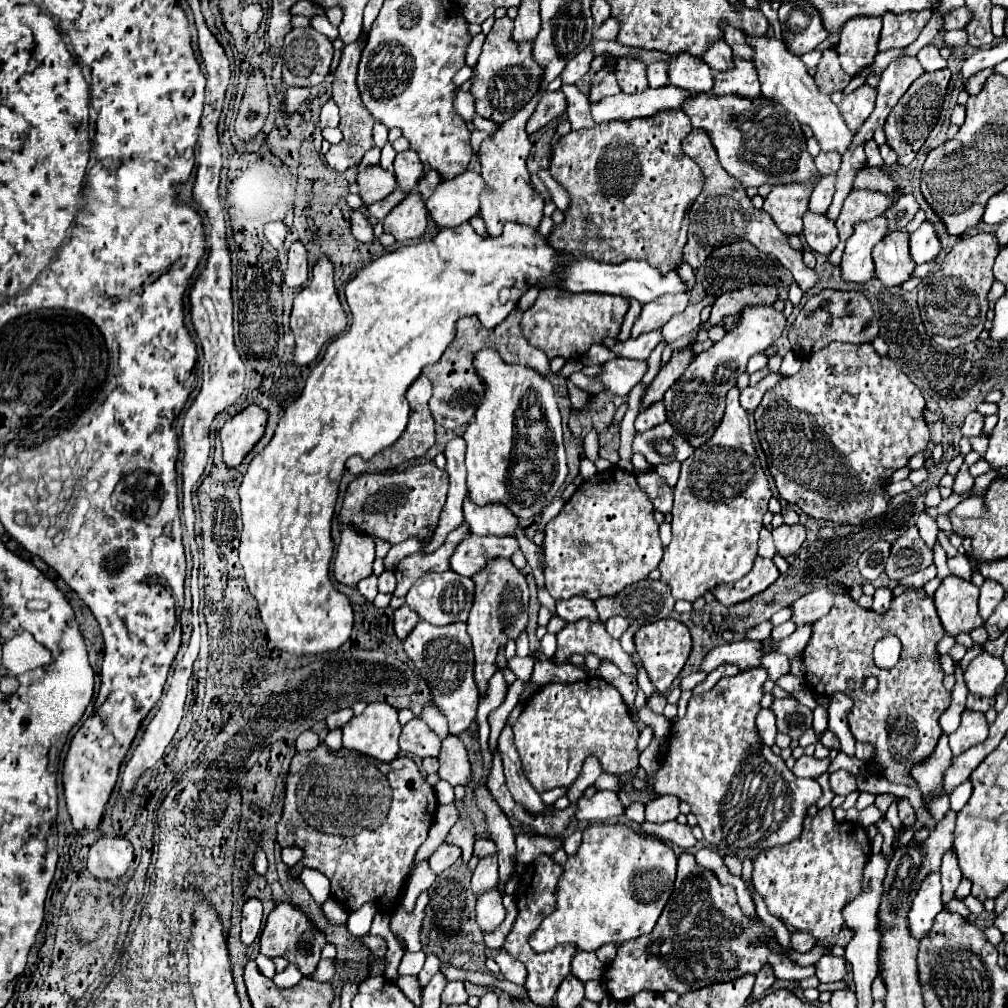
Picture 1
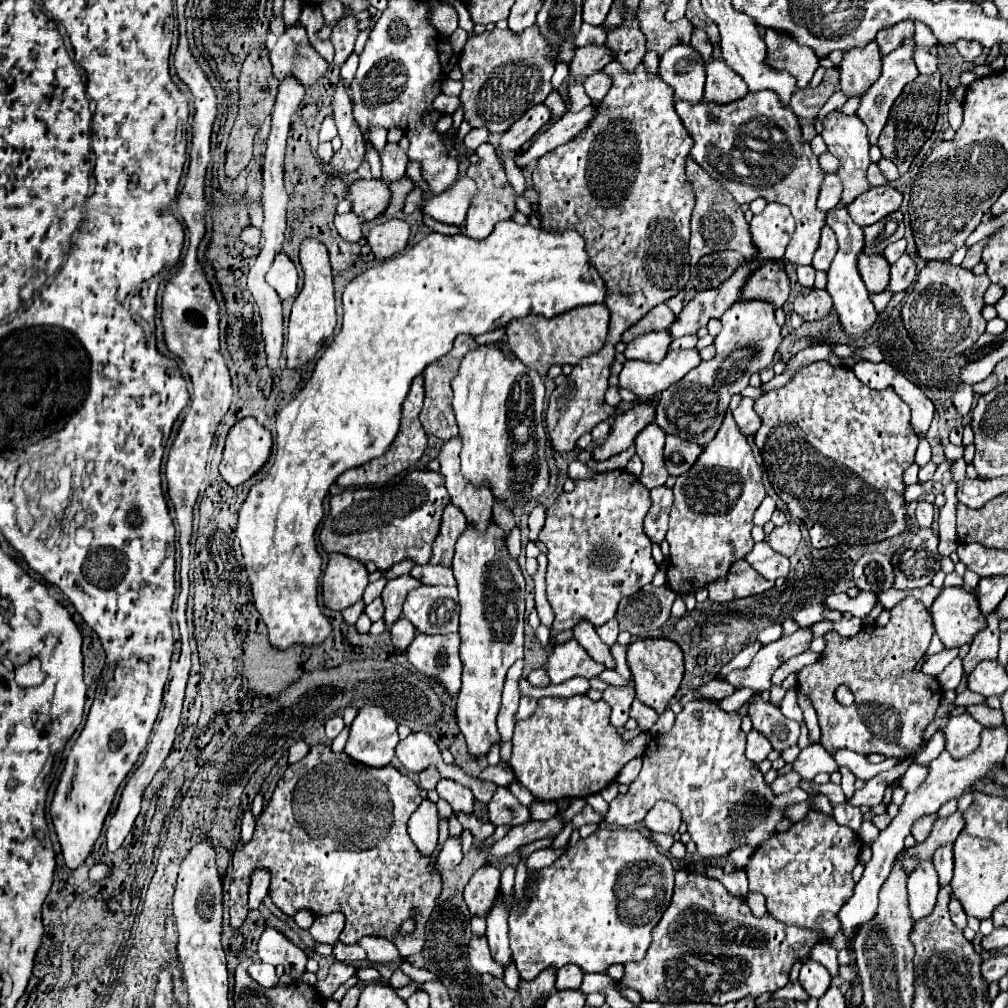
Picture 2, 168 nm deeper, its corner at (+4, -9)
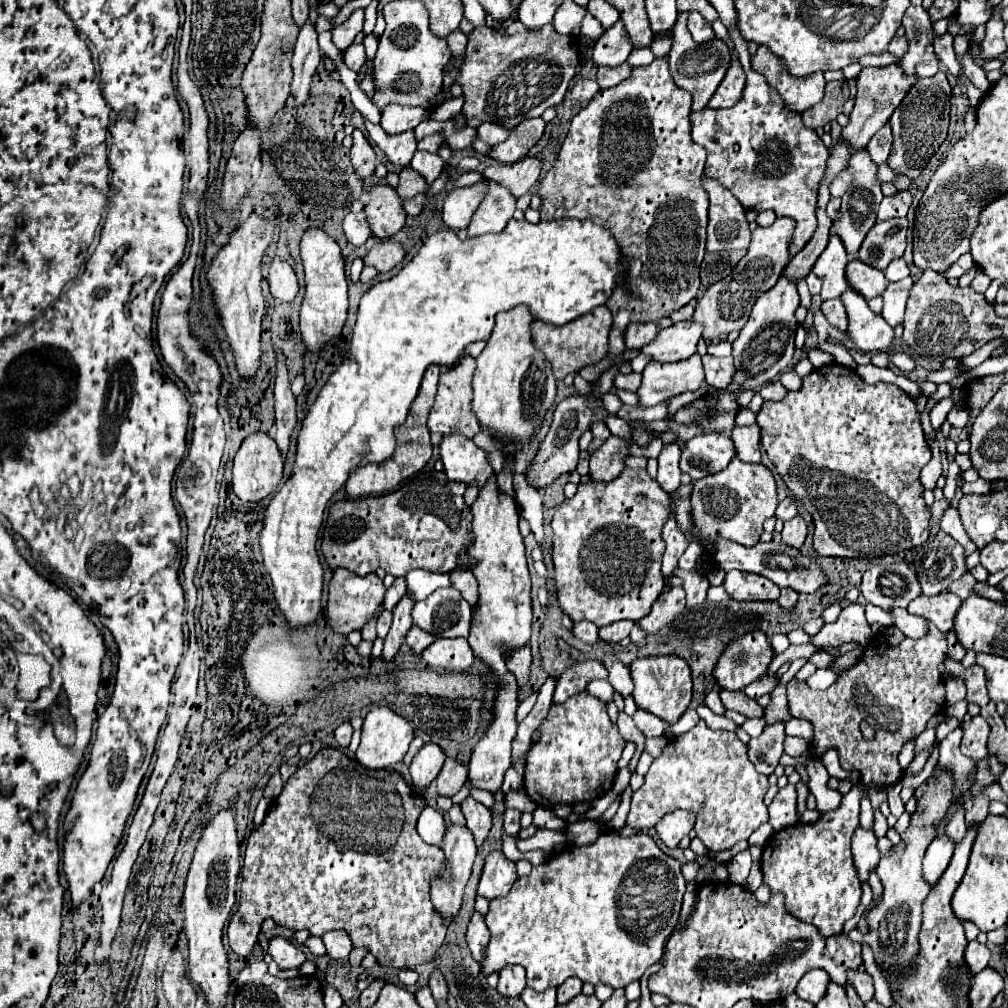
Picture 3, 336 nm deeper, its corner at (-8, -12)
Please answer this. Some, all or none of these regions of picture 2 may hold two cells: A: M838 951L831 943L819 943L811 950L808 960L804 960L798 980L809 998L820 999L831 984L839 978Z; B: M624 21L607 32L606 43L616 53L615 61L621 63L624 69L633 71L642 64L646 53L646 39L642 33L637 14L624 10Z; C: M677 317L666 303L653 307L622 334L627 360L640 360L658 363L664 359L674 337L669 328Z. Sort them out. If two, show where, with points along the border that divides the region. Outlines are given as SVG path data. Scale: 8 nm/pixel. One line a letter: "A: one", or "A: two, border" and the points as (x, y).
A: two, border (809, 958), (819, 962), (834, 981)
B: one
C: two, border (668, 328), (664, 327), (660, 330), (644, 332), (626, 344)

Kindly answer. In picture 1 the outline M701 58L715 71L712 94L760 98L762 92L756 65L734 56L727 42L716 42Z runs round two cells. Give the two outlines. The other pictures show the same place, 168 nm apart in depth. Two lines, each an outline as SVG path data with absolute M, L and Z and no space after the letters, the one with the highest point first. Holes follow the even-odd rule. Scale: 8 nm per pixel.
M725 41L716 42L715 45L710 46L701 58L715 72L727 72L735 67L732 49Z
M734 56L734 63L735 67L730 71L715 72L715 83L711 93L716 96L760 98L762 92L756 65L737 56Z

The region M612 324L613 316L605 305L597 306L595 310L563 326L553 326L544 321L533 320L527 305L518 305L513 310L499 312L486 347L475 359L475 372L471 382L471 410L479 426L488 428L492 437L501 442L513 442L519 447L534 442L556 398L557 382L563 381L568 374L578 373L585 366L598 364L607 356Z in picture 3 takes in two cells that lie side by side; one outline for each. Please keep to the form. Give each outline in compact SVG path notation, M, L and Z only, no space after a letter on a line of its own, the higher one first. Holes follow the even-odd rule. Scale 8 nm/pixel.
M518 305L513 310L499 312L486 347L475 359L475 372L471 382L471 410L479 426L488 428L494 439L506 443L513 442L519 447L525 447L536 440L536 435L540 432L557 395L557 380L552 373L551 364L545 355L532 345L531 322L533 316L530 315L527 305Z
M605 305L597 306L595 310L563 326L553 326L544 321L533 320L531 322L532 345L548 359L557 382L563 381L568 374L578 373L585 366L598 364L607 356L612 324L613 316Z

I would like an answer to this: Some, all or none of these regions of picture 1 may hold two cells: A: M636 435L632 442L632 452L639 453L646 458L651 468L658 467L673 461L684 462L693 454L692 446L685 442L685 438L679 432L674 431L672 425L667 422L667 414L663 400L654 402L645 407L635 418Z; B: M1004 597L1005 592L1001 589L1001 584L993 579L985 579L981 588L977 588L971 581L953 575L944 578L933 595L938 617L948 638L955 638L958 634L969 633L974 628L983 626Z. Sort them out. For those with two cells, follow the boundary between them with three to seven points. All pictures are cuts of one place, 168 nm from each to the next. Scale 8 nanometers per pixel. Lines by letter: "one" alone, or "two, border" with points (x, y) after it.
A: two, border (666, 422), (664, 421), (637, 432)
B: two, border (979, 588), (977, 604), (978, 612), (983, 622)

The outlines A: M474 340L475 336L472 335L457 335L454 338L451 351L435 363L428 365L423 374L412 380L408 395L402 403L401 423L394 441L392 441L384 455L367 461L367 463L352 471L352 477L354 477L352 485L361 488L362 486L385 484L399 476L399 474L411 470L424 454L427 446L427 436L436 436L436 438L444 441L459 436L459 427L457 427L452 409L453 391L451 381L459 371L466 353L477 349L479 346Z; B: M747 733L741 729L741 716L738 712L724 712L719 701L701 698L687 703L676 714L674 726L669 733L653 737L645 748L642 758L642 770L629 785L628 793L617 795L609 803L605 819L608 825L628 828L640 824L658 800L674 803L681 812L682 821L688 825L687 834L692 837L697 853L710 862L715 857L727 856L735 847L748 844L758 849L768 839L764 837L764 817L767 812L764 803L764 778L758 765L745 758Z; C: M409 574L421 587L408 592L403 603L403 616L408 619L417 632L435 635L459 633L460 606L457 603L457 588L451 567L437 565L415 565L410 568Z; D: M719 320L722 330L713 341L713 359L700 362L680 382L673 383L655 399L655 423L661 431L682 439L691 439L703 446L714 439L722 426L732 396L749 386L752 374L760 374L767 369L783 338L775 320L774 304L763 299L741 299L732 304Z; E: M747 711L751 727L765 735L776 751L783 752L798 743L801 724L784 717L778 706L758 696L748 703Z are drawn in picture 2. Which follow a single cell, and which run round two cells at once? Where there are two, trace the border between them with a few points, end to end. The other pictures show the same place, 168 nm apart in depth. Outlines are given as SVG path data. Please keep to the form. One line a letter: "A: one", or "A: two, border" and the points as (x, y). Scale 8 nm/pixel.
A: two, border (423, 374), (424, 397), (422, 408), (418, 413), (418, 420), (427, 435)
B: one
C: two, border (421, 585), (438, 585), (454, 586)
D: one
E: one

